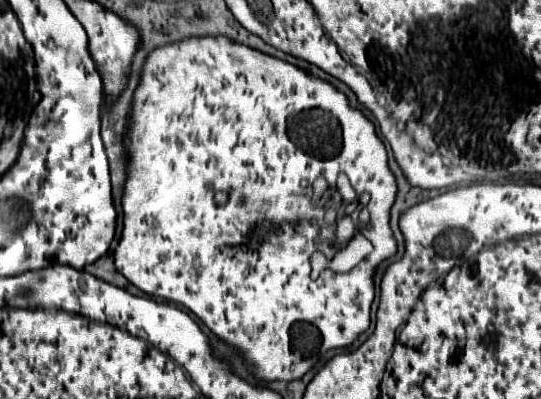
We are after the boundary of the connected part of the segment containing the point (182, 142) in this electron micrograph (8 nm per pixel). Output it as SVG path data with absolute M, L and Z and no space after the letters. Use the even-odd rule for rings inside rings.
M204 37L204 39L184 39L182 43L174 43L174 45L166 45L166 47L158 47L154 49L146 63L144 63L144 73L142 73L142 81L140 87L134 93L134 103L132 103L132 127L130 133L126 137L126 147L128 147L128 181L124 187L124 197L122 197L122 207L124 207L124 229L122 229L122 239L118 243L118 249L114 253L114 263L118 267L118 271L138 289L142 289L144 293L152 295L152 297L162 297L162 299L170 299L182 307L186 307L188 311L192 311L196 317L200 317L204 321L204 325L214 331L220 339L224 339L226 343L230 343L232 347L238 347L242 351L242 355L248 359L248 363L254 367L256 377L264 379L264 381L294 381L300 379L304 373L308 373L318 359L334 347L348 347L356 341L356 337L360 333L364 333L370 327L370 312L372 299L374 299L374 285L372 285L372 273L374 267L392 257L396 253L396 241L392 237L390 231L390 207L394 203L396 197L396 179L392 175L392 171L388 169L388 157L386 157L386 147L383 141L378 139L378 135L374 133L374 125L358 111L352 109L348 105L346 95L342 95L340 91L336 91L330 83L322 81L322 79L312 79L308 77L302 69L284 63L280 59L268 57L264 53L252 51L250 47L242 47L226 37ZM304 111L312 111L310 121L302 121L296 123L296 117L302 115ZM344 173L352 187L354 187L357 195L364 192L370 193L370 203L368 203L368 211L370 211L370 227L366 227L366 237L372 241L374 251L360 261L352 271L342 273L342 275L334 275L334 285L332 279L320 281L310 277L310 255L316 251L316 237L322 237L318 225L311 223L310 219L322 219L322 211L312 209L312 183L318 177L326 177L328 181L334 181L334 175ZM266 187L278 187L278 191L274 191L274 203L278 203L278 207L282 207L282 211L278 211L278 215L282 215L282 229L270 229L264 235L256 233L254 243L250 248L248 246L248 233L234 233L232 237L232 207L246 205L248 197L242 197L244 191L268 191ZM218 189L228 189L230 191L230 199L228 205L224 207L216 207L214 205L214 193Z

